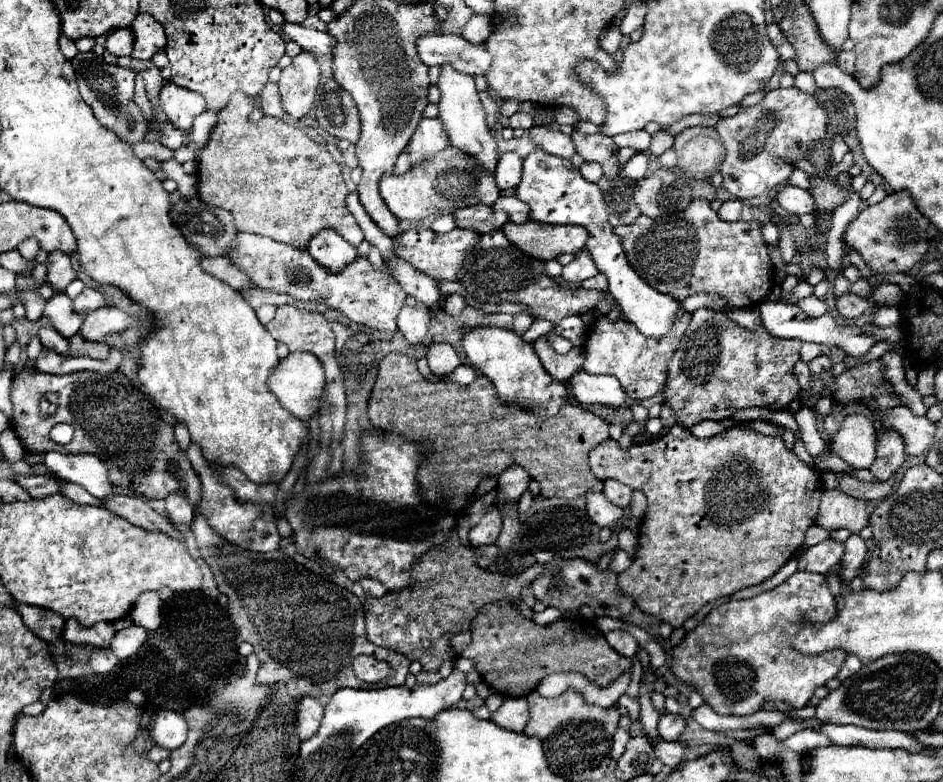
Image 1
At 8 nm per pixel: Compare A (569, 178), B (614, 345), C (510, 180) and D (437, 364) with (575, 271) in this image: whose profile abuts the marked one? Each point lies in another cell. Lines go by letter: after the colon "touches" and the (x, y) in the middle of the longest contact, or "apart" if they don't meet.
A: touches (592, 259)
B: apart
C: apart
D: apart

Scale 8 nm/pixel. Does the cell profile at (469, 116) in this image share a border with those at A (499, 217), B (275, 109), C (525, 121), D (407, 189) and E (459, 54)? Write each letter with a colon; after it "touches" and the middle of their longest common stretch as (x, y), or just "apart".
A: apart
B: apart
C: apart
D: touches (473, 158)
E: touches (458, 70)

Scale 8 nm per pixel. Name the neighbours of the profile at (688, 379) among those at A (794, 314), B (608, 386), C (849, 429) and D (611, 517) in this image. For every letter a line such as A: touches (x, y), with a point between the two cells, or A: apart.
A: touches (780, 336)
B: apart
C: apart
D: apart

